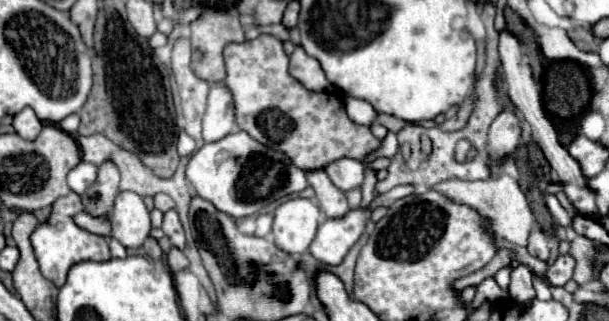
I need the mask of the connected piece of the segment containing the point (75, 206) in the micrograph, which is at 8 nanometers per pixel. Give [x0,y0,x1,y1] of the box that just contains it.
[31,193,111,287]

